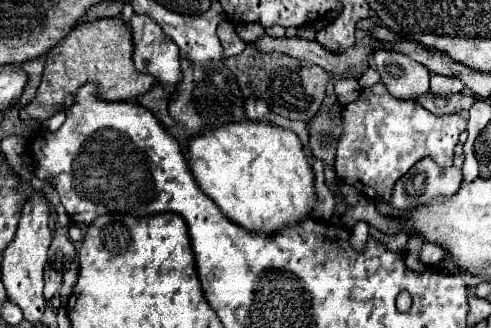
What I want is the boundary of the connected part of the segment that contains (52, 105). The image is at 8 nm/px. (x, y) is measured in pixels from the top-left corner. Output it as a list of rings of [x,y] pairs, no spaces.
[[[121,17],[81,23],[73,27],[71,33],[61,39],[61,43],[49,49],[37,95],[29,105],[21,109],[19,115],[23,119],[47,121],[51,115],[65,111],[65,103],[69,107],[73,103],[73,95],[77,93],[77,89],[87,81],[99,83],[101,89],[99,95],[103,99],[117,99],[117,101],[135,99],[155,85],[153,75],[145,75],[133,67],[131,27]]]

